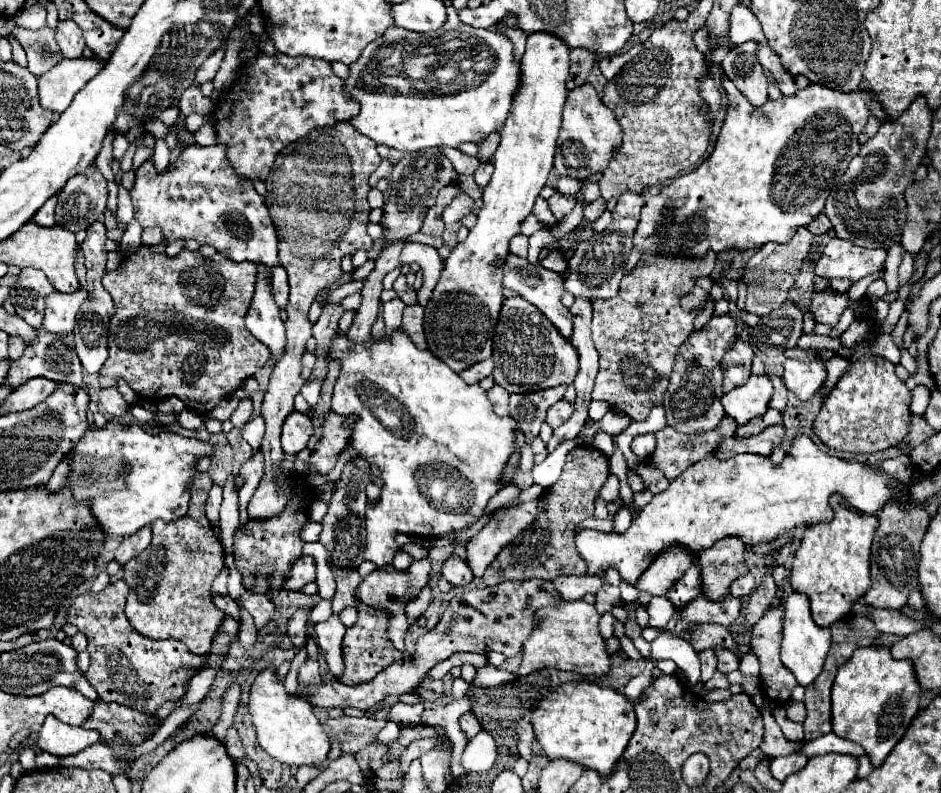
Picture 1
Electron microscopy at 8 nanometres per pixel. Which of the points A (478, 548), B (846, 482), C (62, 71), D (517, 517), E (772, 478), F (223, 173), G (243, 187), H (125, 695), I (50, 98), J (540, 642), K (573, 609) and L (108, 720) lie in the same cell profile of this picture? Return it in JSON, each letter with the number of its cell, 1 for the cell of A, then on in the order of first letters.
{"A":1,"B":2,"C":3,"D":1,"E":2,"F":4,"G":4,"H":5,"I":3,"J":6,"K":6,"L":7}

